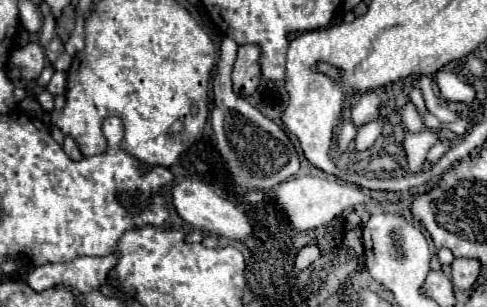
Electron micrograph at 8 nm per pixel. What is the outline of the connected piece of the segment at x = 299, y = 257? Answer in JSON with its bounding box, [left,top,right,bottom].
[294,246,320,270]

